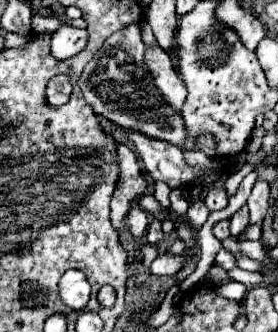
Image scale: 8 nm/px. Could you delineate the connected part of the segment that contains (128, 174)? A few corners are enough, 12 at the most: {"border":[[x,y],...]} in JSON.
{"border":[[117,143],[119,179],[111,195],[111,223],[119,231],[145,193],[137,155]]}

